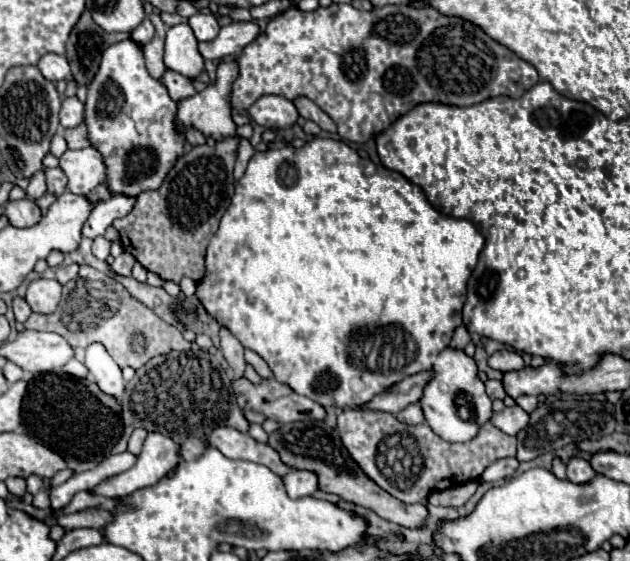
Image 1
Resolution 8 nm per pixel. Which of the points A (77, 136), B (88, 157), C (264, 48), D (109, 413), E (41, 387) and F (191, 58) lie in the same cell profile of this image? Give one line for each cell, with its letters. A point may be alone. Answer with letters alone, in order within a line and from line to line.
A
B
C
D E
F

